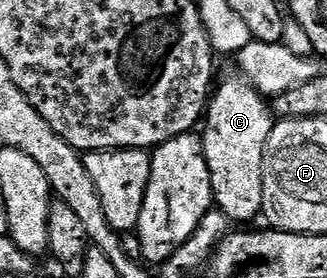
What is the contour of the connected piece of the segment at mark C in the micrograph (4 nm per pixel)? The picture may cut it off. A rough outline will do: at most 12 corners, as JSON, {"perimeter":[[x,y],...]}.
{"perimeter":[[242,78],[207,104],[211,197],[232,224],[263,210],[268,100]]}

